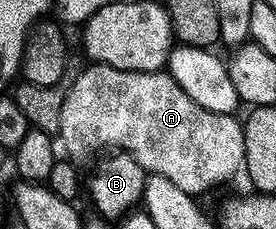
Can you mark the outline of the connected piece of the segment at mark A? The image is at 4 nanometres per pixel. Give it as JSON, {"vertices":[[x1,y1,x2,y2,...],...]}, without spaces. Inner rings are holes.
{"vertices":[[105,63,88,65,64,92,59,142,73,160,91,160,100,143,104,149,127,151,145,172,161,175,188,195,200,197,203,191,224,183,236,170,244,167,244,129,236,115,210,112,198,105,183,91,167,70,123,71]]}

